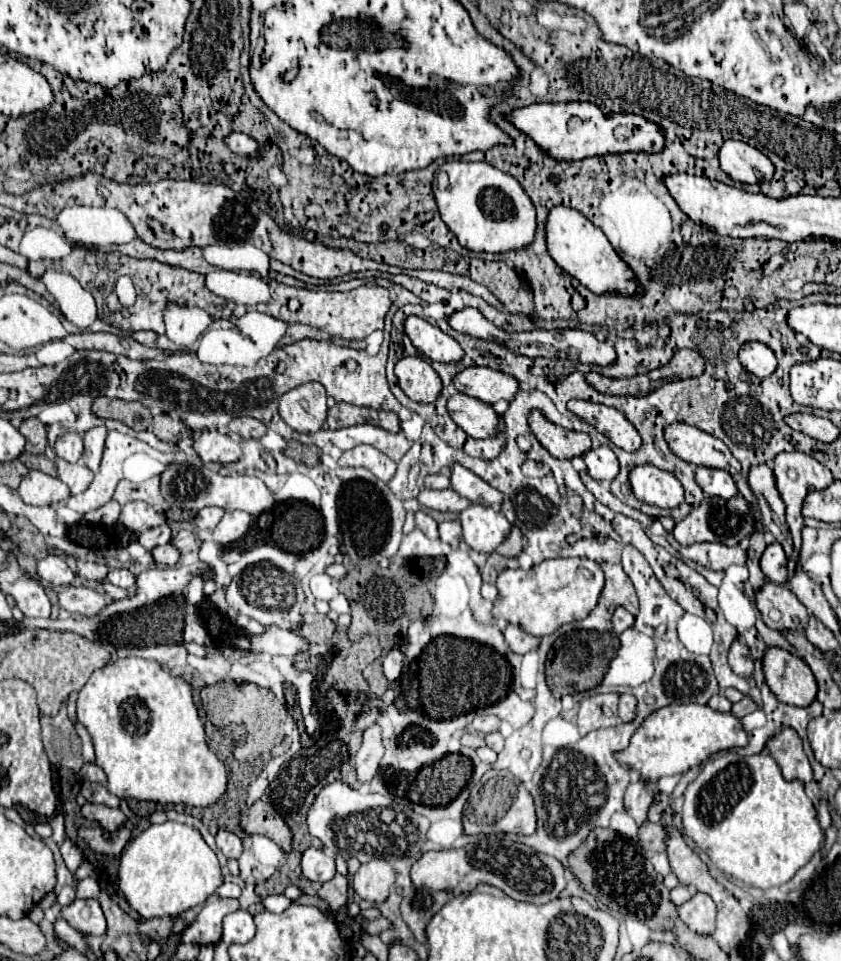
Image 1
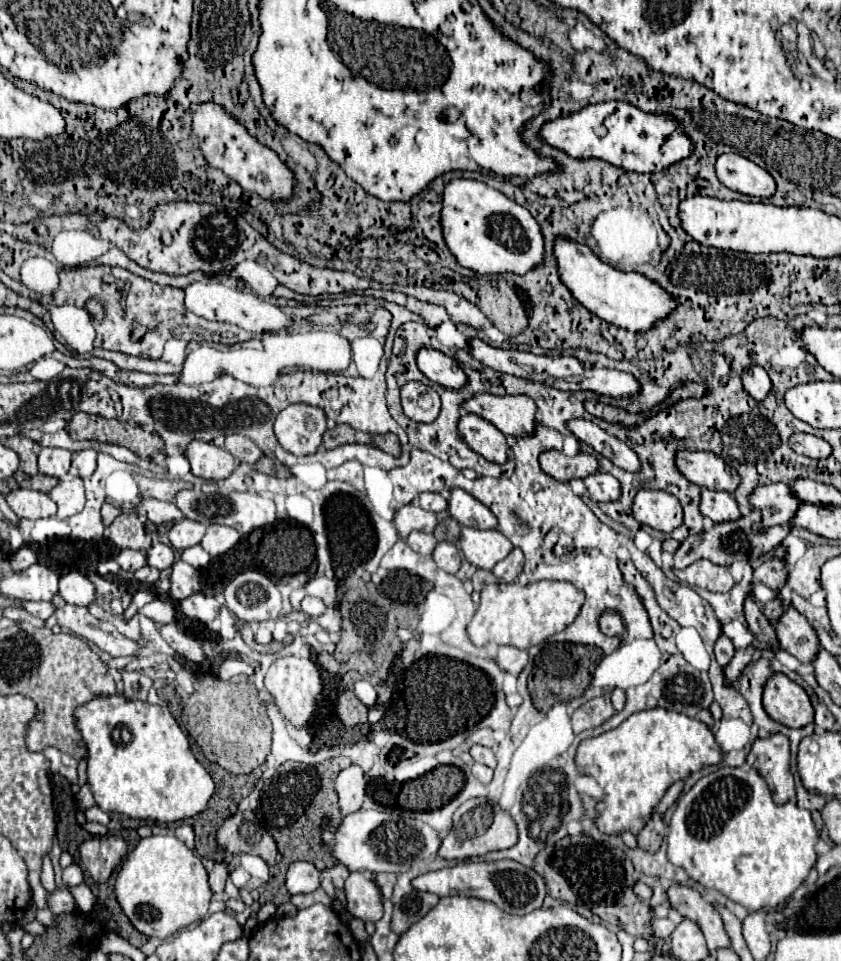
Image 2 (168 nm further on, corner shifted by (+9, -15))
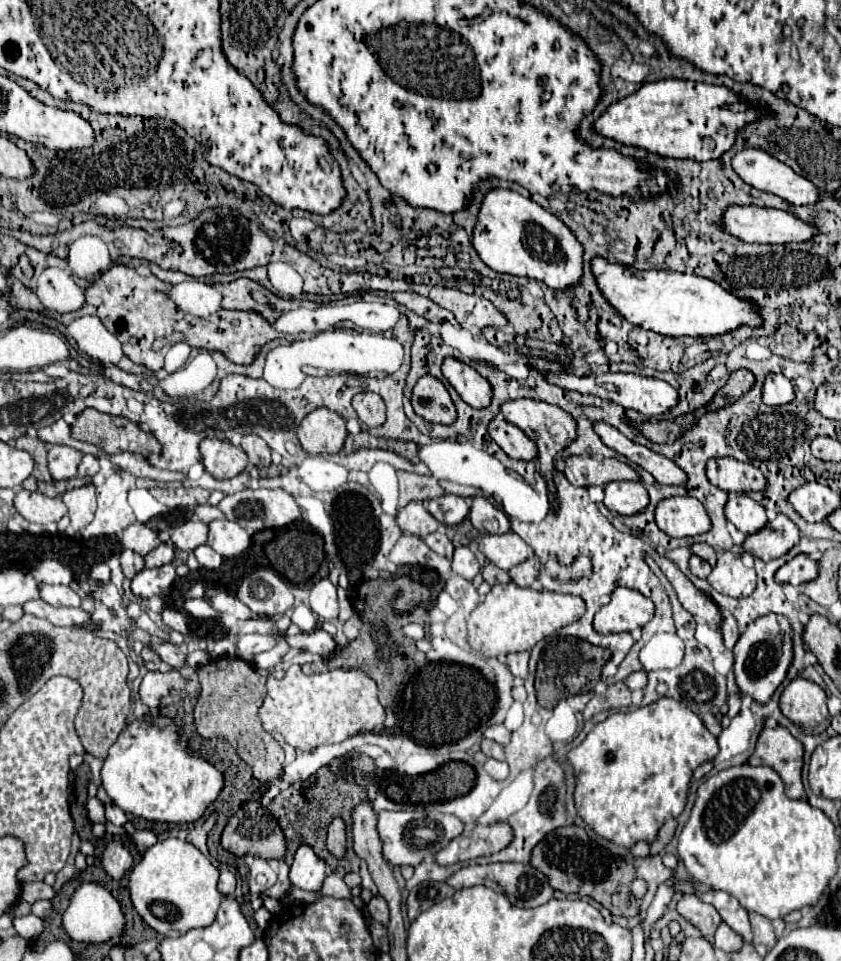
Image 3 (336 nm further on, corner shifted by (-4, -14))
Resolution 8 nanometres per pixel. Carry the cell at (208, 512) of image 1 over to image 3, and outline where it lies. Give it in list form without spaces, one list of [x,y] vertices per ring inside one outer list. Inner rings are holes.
[[[189,519],[173,529],[173,543],[177,549],[181,551],[193,551],[195,547],[207,543],[207,533],[209,533],[209,525],[197,519]]]

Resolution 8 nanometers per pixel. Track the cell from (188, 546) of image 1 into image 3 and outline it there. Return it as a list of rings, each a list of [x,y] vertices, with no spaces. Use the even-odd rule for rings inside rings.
[[[161,543],[157,549],[153,549],[151,553],[145,555],[145,567],[151,569],[151,567],[161,567],[165,563],[173,563],[175,561],[175,547],[167,545],[167,543]]]

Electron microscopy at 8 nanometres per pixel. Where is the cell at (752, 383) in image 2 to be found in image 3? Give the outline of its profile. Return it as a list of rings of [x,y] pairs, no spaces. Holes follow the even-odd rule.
[[[769,373],[763,383],[763,403],[765,405],[785,405],[793,399],[793,385],[781,373]]]

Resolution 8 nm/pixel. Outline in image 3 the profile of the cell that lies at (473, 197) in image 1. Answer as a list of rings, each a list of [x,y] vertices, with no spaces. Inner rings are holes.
[[[497,187],[487,191],[473,227],[473,239],[481,261],[497,273],[537,279],[551,289],[565,289],[579,283],[583,267],[581,243],[561,219],[511,189]]]

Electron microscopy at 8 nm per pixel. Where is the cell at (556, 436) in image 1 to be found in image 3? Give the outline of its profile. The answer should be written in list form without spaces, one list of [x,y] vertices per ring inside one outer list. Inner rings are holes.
[[[571,455],[565,459],[563,475],[571,485],[607,485],[609,481],[639,481],[639,475],[623,461],[597,459],[591,455]]]

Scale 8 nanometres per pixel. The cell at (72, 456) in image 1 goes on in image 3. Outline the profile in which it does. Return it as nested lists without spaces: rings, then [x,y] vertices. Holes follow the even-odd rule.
[[[53,445],[48,451],[48,469],[53,479],[71,479],[77,475],[77,465],[81,463],[83,453],[65,447],[65,445]]]

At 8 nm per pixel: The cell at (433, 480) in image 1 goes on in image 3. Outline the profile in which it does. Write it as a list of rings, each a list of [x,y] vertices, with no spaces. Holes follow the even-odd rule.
[[[441,495],[437,499],[431,499],[427,503],[427,509],[443,525],[457,525],[469,513],[469,507],[467,507],[465,499],[459,497],[459,495]]]

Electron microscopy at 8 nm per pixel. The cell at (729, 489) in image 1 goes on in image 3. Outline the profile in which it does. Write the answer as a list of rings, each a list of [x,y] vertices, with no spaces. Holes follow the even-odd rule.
[[[731,493],[725,503],[725,517],[745,535],[765,527],[767,517],[761,503],[753,501],[745,493]]]

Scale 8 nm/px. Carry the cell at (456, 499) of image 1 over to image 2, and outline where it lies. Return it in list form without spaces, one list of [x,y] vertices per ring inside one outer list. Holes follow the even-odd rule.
[[[414,504],[402,506],[394,516],[394,526],[396,526],[396,530],[402,538],[406,538],[412,530],[432,532],[436,528],[436,522],[438,520],[436,520],[434,512],[426,512],[420,506],[414,506]]]

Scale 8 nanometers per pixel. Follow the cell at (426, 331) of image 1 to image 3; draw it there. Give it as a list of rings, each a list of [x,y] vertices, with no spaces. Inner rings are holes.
[[[447,357],[441,365],[445,379],[455,387],[461,399],[471,407],[487,407],[491,399],[491,387],[485,377],[481,377],[473,367]]]

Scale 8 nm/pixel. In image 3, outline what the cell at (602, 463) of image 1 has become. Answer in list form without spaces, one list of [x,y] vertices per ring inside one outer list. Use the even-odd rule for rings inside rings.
[[[613,481],[605,485],[605,507],[619,515],[635,515],[649,503],[649,495],[639,481]]]

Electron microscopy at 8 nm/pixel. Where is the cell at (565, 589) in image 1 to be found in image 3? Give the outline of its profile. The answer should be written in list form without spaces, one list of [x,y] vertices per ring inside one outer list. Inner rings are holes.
[[[515,583],[493,585],[485,601],[467,619],[469,645],[487,657],[499,657],[501,653],[531,651],[535,643],[551,637],[557,629],[579,621],[585,615],[585,601],[577,595],[535,591],[531,587],[517,587]]]

